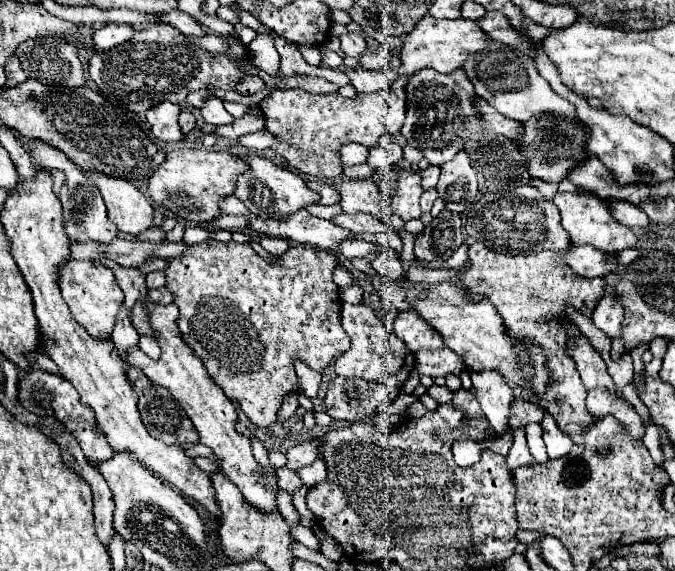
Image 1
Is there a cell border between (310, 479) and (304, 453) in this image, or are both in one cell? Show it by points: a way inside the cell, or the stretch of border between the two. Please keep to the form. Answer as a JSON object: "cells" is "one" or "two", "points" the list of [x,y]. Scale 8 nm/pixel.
{"cells":"two","points":[[296,471],[300,470],[302,467],[305,467],[306,465],[310,465],[310,463],[313,463],[317,458],[319,458]]}

